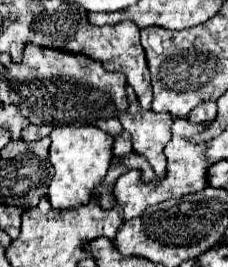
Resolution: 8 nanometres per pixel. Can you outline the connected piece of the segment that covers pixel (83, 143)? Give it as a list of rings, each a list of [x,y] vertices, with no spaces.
[[[83,125],[83,127],[55,127],[51,131],[51,149],[49,159],[55,169],[55,175],[49,183],[47,197],[53,209],[77,209],[91,201],[93,191],[103,183],[109,163],[113,159],[113,137],[97,127]]]

